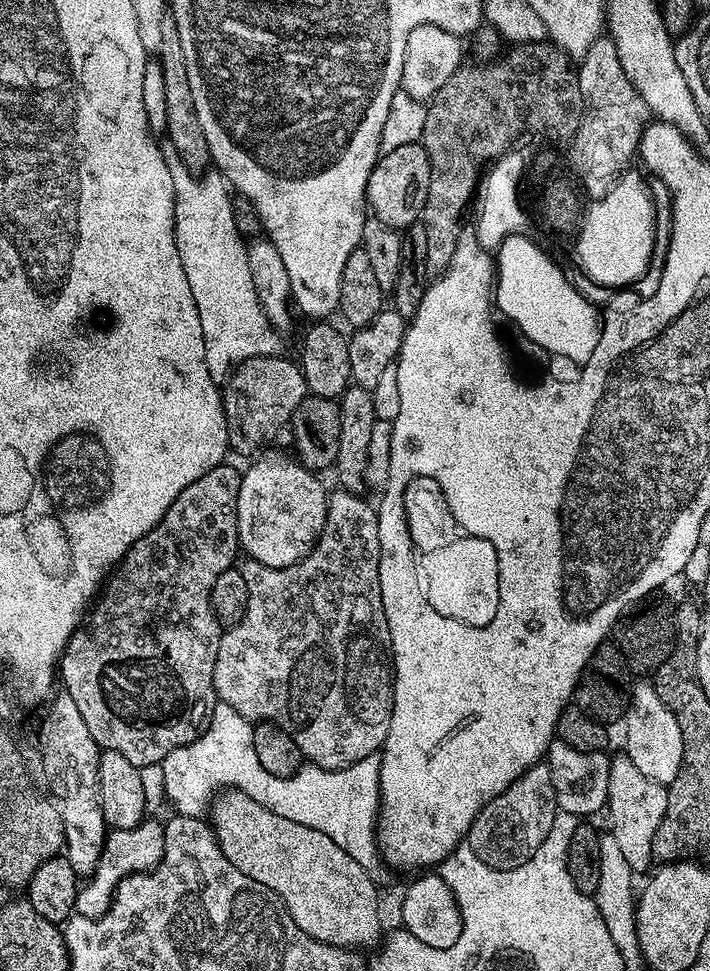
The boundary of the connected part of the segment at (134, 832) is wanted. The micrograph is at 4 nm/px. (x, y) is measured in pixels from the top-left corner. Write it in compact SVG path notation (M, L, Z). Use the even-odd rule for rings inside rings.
M145 818L133 828L118 828L109 831L100 860L96 863L96 869L83 881L82 887L76 893L76 912L82 916L101 916L112 904L112 897L121 880L132 876L135 872L150 872L154 868L159 868L162 857L164 857L164 824L161 821Z

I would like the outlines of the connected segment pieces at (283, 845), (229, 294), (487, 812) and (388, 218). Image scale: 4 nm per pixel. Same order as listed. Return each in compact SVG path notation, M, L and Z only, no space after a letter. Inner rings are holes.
M239 790L221 791L211 801L211 812L216 843L228 861L238 866L238 870L254 874L257 880L261 880L284 903L290 918L294 918L296 925L310 934L310 938L349 950L365 950L379 938L380 896L372 881L373 873L358 866L358 862L354 862L338 842L326 838L322 830L310 830L310 826L302 826L298 822L290 822L290 818L282 818L282 814L274 814L274 810L254 802Z
M175 150L165 151L164 161L174 178L176 245L202 322L206 366L213 380L224 382L236 365L250 358L277 355L281 351L280 336L260 305L248 265L246 240L234 222L228 181L216 170L200 175L191 172Z
M541 762L533 768L527 768L513 784L509 784L508 788L502 790L500 796L493 796L482 806L482 810L470 826L466 842L474 850L476 857L490 867L517 868L522 862L532 857L534 850L540 849L546 834L550 834L550 826L553 825L557 811L554 782L550 778L547 763Z
M406 142L397 149L385 151L377 159L368 179L366 204L375 219L391 228L408 230L421 219L429 186L430 158L423 144Z

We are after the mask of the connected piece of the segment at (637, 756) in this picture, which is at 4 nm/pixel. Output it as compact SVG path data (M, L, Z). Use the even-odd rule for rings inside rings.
M651 683L640 684L637 688L635 685L631 689L630 703L626 708L627 720L628 725L624 728L624 744L628 747L625 749L630 762L634 762L634 766L638 766L639 772L646 774L646 778L665 786L672 784L684 761L684 739L682 730L678 730L678 718L674 718L674 714L666 706L666 702L662 698L658 698L656 689Z

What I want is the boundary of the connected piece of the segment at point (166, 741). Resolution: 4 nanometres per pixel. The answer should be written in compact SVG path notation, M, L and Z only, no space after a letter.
M225 462L202 474L198 482L190 482L186 490L174 498L163 518L134 542L60 655L58 673L64 679L63 691L74 698L74 706L78 706L96 743L101 749L122 754L122 758L134 762L138 769L161 763L170 750L194 742L213 704L217 703L214 666L222 625L214 614L212 591L218 574L233 567L240 548L238 490L241 475L239 467L236 469L231 462Z

